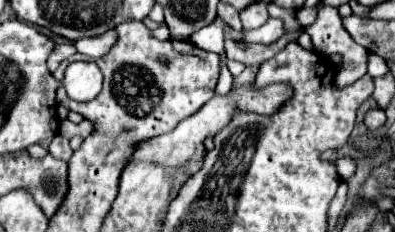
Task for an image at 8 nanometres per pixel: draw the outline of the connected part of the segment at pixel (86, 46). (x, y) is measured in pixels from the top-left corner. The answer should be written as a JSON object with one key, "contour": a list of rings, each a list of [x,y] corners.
{"contour":[[[111,29],[111,31],[103,33],[103,35],[99,35],[99,37],[75,41],[75,49],[77,49],[79,53],[83,53],[83,55],[95,59],[95,57],[103,55],[105,49],[109,49],[113,43],[115,43],[115,33],[113,33],[113,29]]]}

